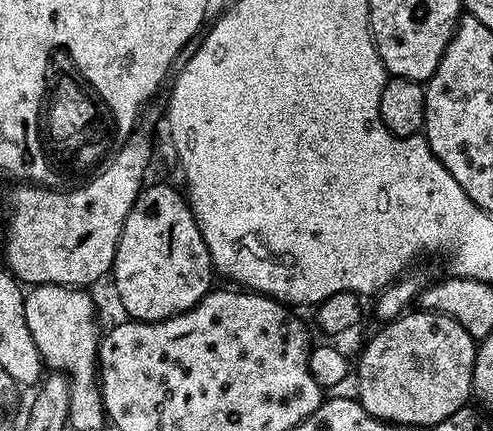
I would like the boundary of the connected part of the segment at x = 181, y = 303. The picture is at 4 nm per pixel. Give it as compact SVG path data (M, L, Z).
M165 183L146 186L137 196L131 213L127 213L127 221L123 225L123 233L119 237L119 245L115 253L115 261L111 272L111 280L117 286L117 299L126 311L128 318L143 323L154 323L172 315L189 311L203 296L209 294L214 286L215 272L211 253L199 233L197 223L193 220L193 210L189 208L186 196L181 195L173 187Z

